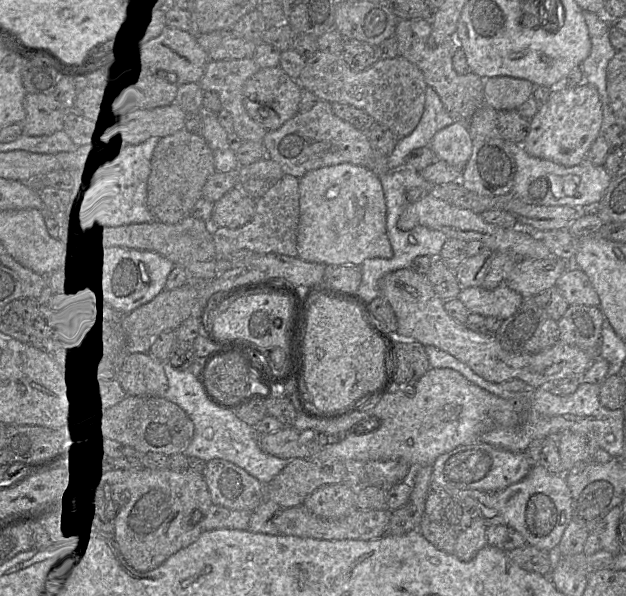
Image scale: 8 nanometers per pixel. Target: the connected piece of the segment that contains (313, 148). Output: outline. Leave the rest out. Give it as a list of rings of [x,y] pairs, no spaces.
[[[318,101],[310,111],[298,113],[281,128],[267,132],[263,146],[266,158],[278,163],[285,175],[298,179],[312,170],[342,163],[363,166],[375,172],[375,150],[367,134],[337,117],[326,101]]]

